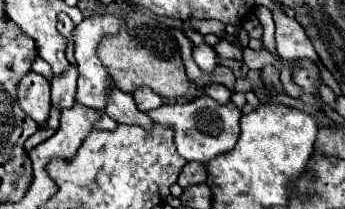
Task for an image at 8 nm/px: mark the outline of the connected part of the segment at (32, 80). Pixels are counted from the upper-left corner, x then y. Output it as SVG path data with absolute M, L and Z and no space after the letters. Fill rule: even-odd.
M29 71L17 85L17 103L37 125L43 125L51 109L49 81L43 75Z

